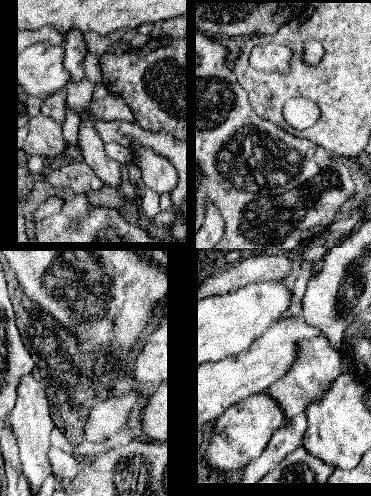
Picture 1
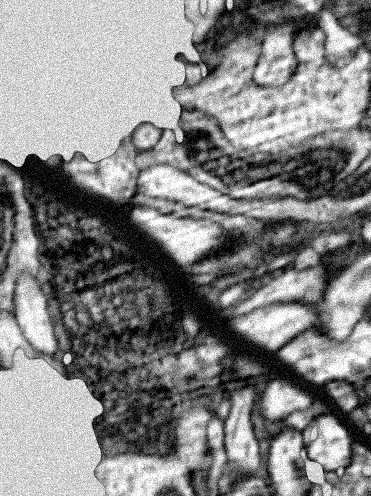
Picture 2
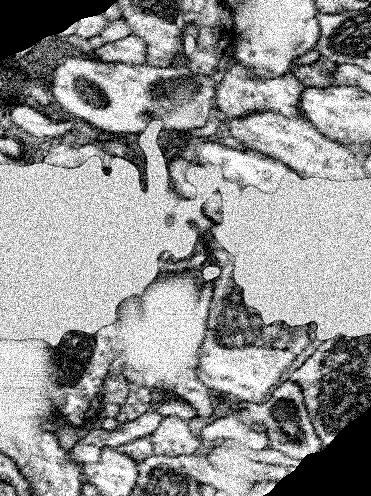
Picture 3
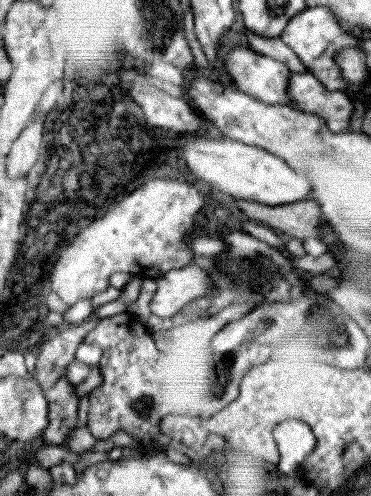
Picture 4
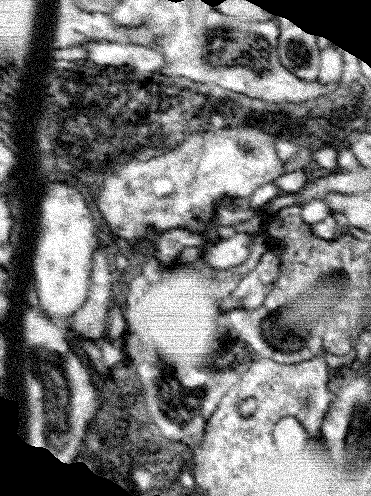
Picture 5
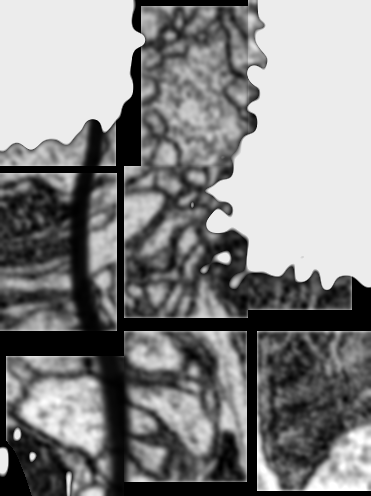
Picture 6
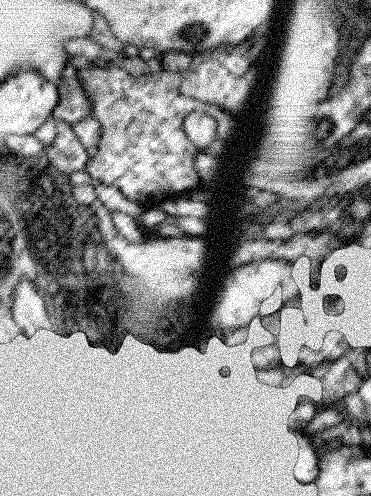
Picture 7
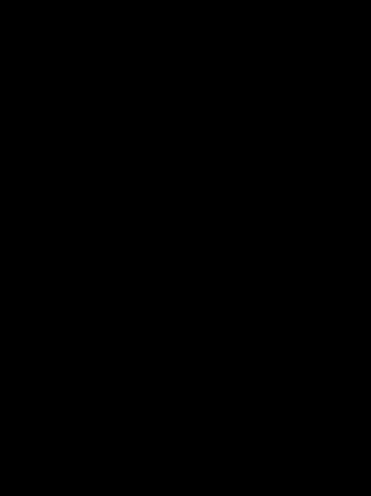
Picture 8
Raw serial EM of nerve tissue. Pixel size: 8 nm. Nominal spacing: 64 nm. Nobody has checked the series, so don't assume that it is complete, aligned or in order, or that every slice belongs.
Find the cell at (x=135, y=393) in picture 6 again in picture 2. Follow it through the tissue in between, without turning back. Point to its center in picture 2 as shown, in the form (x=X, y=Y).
(x=240, y=441)

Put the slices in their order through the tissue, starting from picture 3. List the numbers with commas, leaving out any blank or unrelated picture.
3, 1, 5, 4, 2, 7, 6

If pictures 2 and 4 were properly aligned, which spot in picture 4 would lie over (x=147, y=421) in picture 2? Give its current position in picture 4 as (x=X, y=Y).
(x=120, y=52)

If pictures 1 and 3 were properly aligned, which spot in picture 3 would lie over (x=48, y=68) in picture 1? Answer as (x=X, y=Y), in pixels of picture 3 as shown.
(x=112, y=469)

